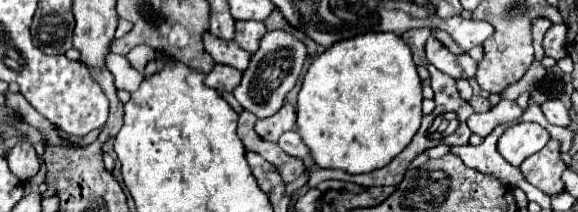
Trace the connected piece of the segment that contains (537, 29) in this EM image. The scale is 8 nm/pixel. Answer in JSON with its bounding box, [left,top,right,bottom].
[532,19,552,61]

